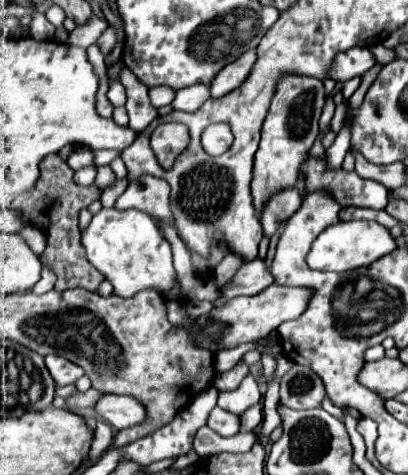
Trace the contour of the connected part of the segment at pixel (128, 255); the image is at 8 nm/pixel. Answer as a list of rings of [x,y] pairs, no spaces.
[[[102,209],[92,217],[80,235],[80,243],[86,249],[88,261],[104,275],[104,279],[112,283],[116,295],[132,297],[140,289],[156,289],[164,293],[176,283],[170,243],[146,213],[136,209]]]

